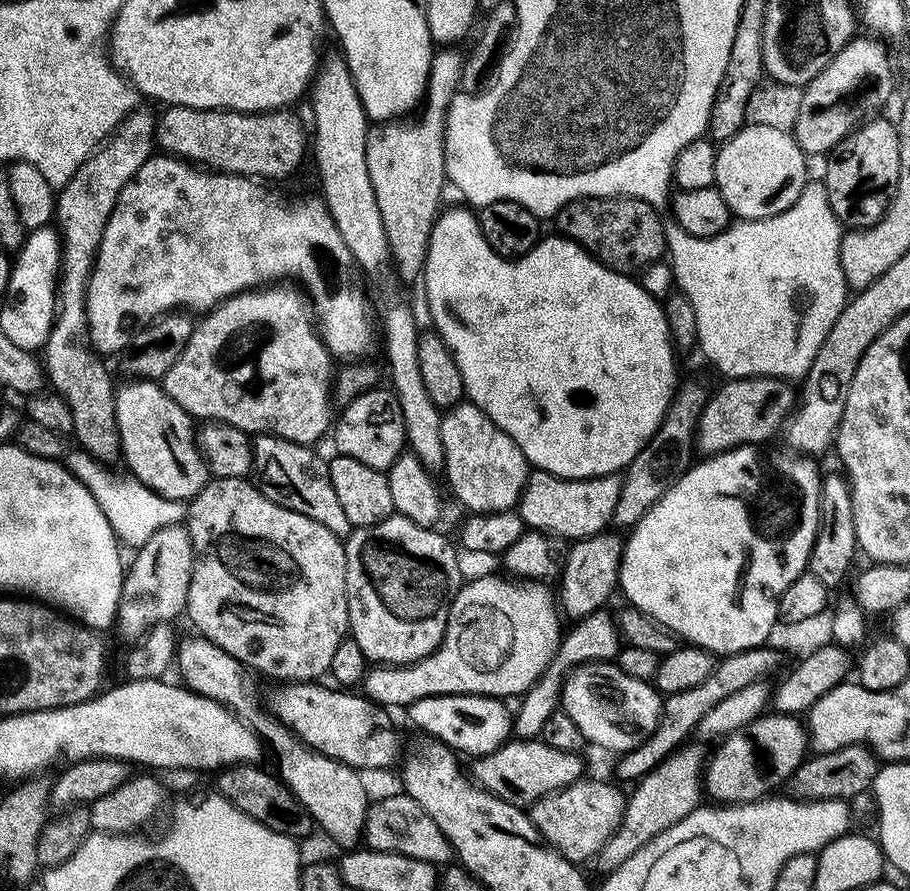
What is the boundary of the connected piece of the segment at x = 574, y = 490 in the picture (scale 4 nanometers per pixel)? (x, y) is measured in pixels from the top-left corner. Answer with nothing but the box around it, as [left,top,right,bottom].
[518,470,622,542]

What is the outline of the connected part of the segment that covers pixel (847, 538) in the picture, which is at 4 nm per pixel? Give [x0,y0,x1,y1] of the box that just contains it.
[807,472,858,590]

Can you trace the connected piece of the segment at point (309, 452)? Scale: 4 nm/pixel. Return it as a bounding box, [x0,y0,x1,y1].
[252,435,354,538]

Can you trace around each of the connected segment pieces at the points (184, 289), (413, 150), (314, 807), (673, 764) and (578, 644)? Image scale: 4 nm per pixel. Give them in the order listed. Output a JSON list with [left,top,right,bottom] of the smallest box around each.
[[86,154,372,362],[366,46,465,281],[174,634,370,850],[594,743,706,874],[512,610,622,738]]

